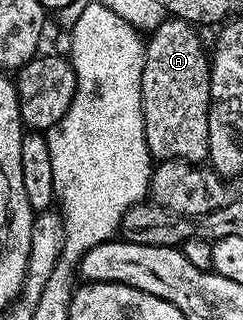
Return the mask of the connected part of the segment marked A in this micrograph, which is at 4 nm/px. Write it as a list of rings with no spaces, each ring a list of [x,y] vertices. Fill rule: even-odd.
[[[171,17],[164,19],[145,41],[141,111],[147,149],[159,161],[182,159],[203,163],[208,160],[211,63],[199,33],[190,21]]]

